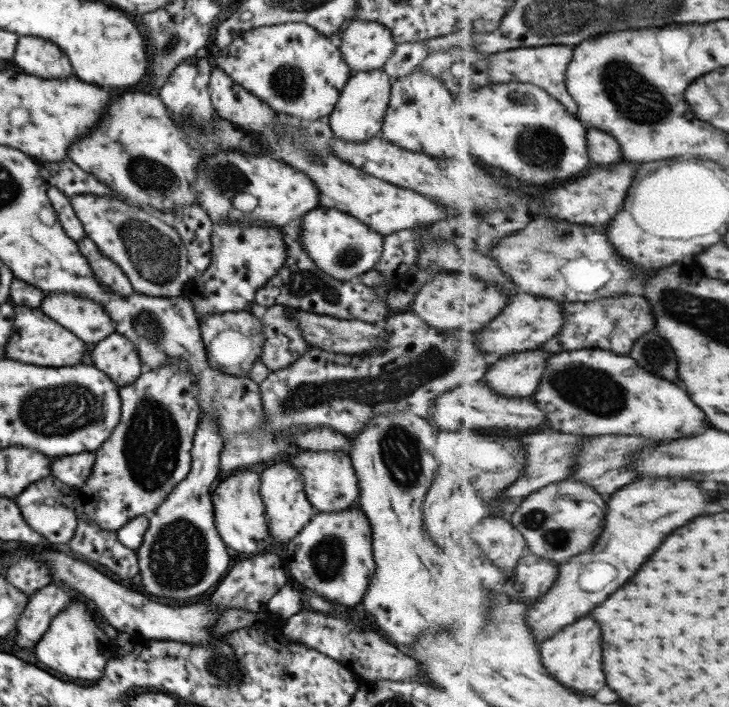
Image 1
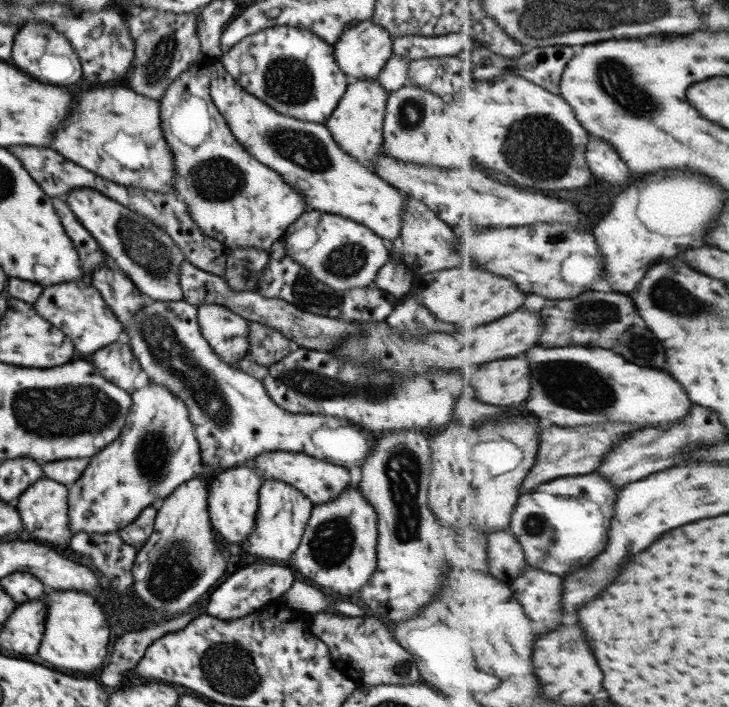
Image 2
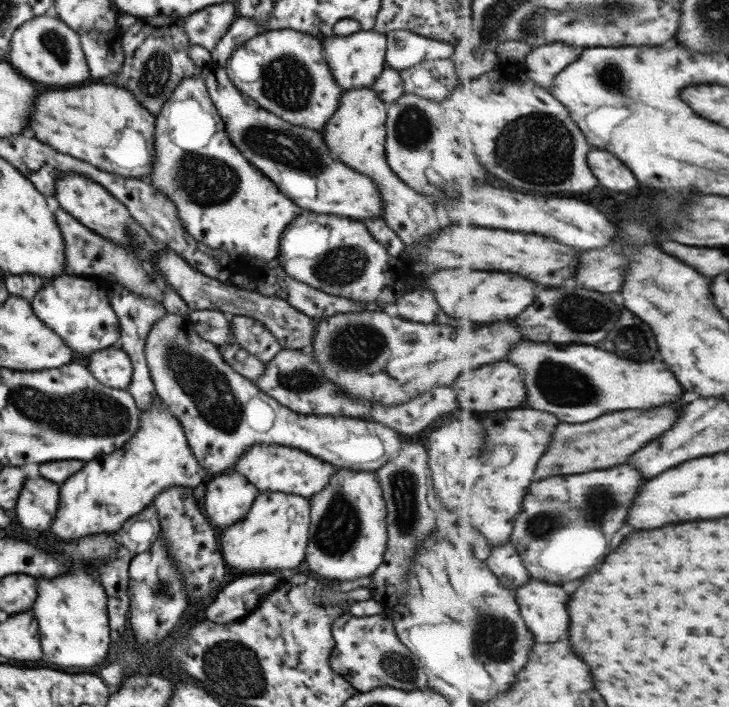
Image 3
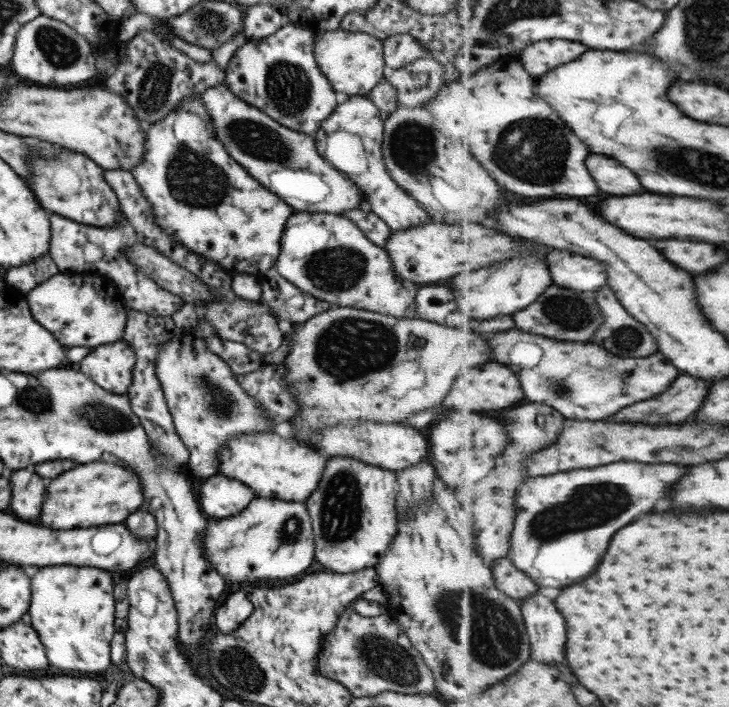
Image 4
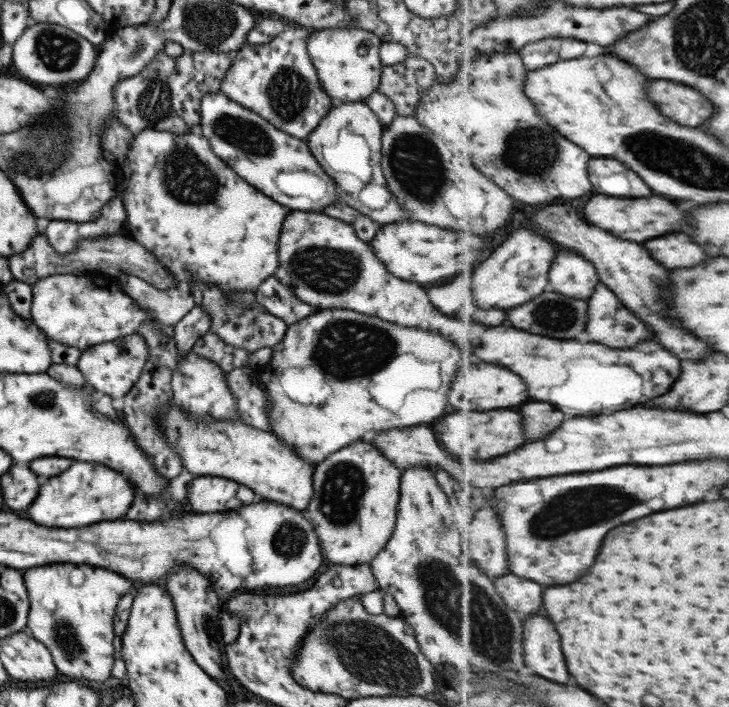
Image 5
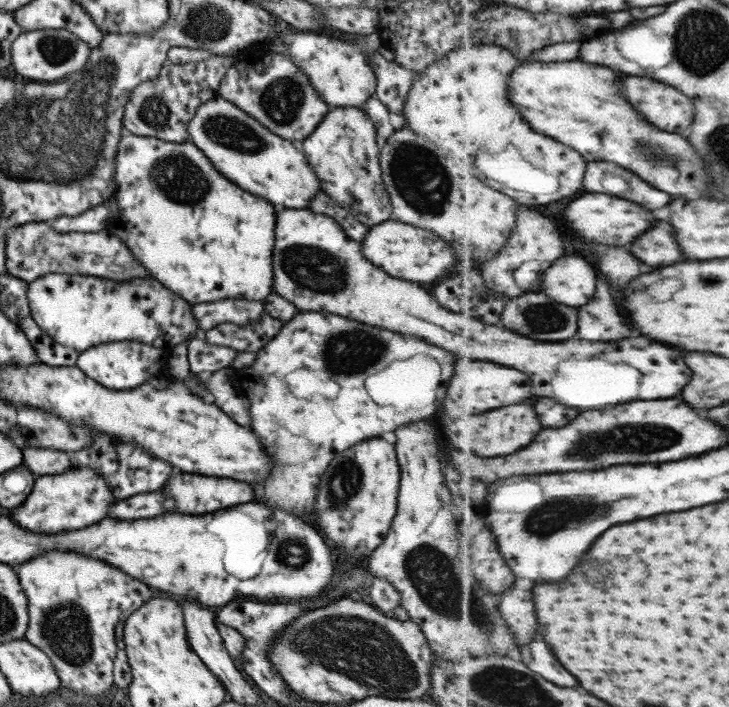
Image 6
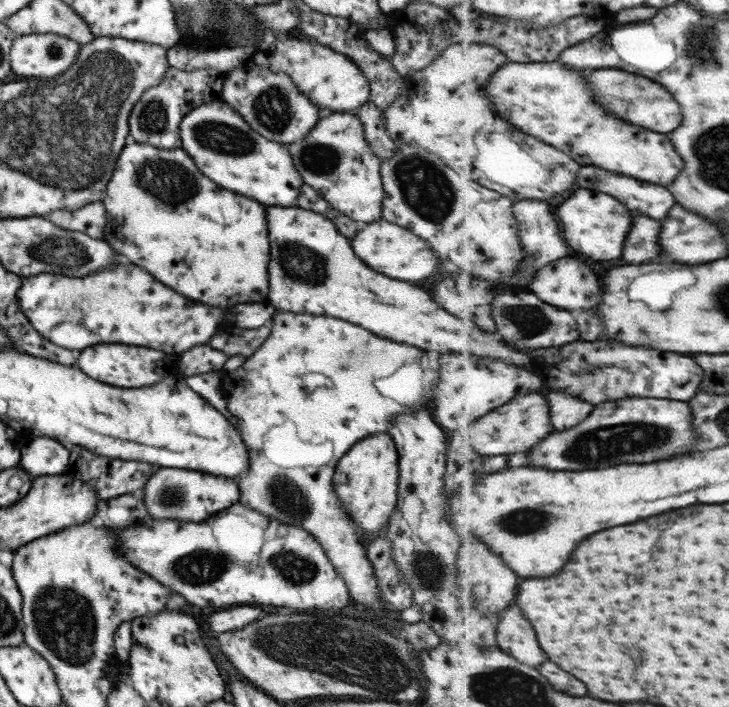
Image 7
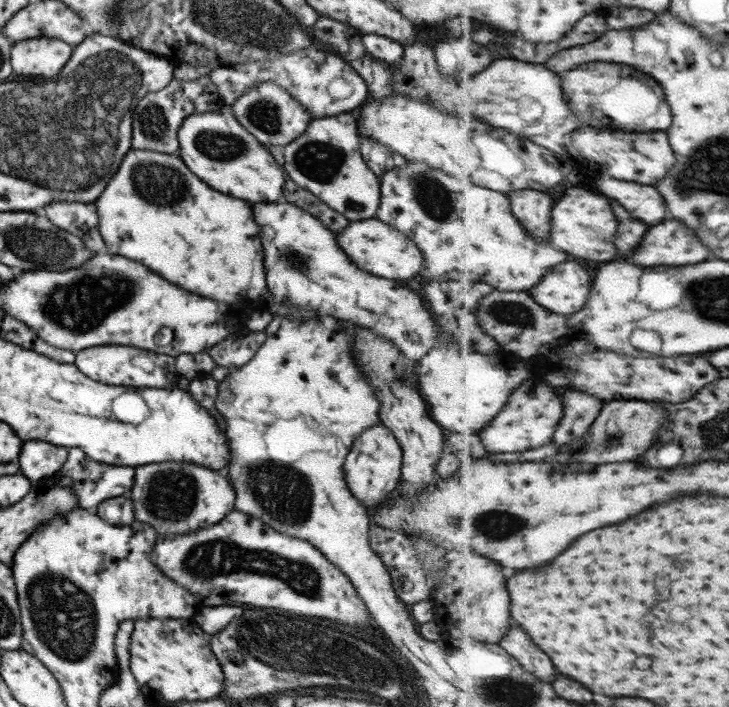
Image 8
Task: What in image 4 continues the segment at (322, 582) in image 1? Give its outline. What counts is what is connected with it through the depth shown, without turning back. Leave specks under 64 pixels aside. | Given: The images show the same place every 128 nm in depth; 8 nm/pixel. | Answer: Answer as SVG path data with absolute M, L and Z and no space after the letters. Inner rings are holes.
M341 456L326 457L325 466L323 466L322 479L317 484L317 488L303 502L311 519L312 544L315 550L313 560L321 564L325 571L349 573L363 570L363 568L375 567L375 564L381 560L381 556L389 550L391 540L397 532L397 518L395 512L395 491L397 491L397 480L395 480L395 471L385 470L371 464L363 464L361 460L353 458L341 458Z

